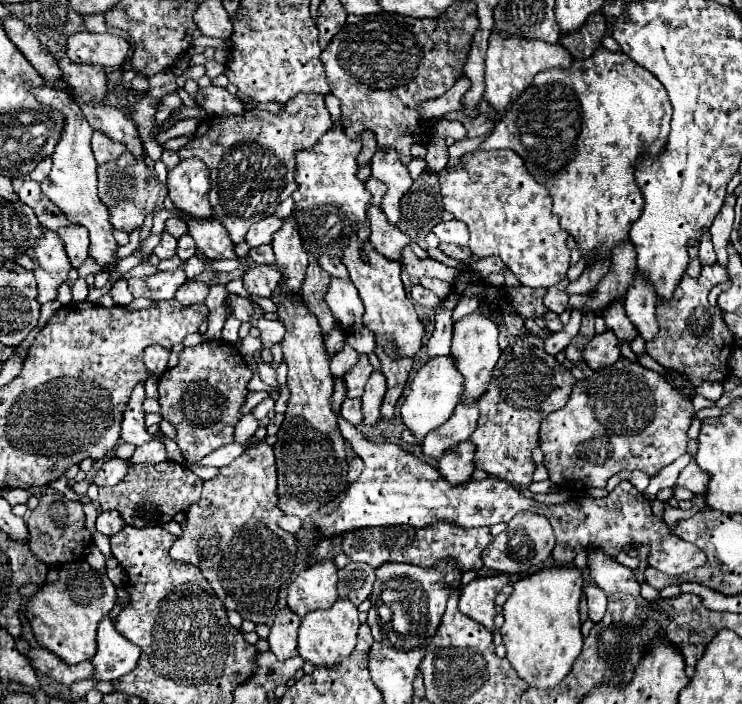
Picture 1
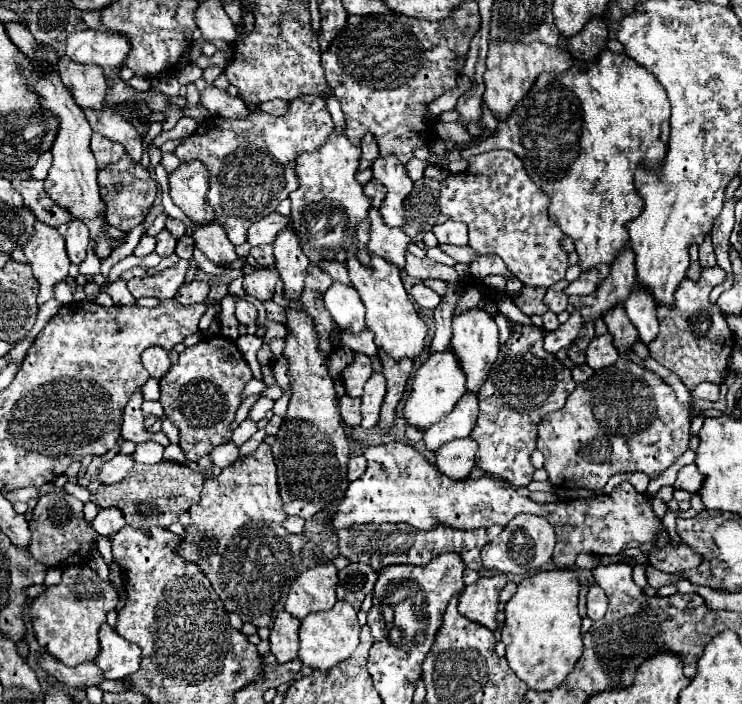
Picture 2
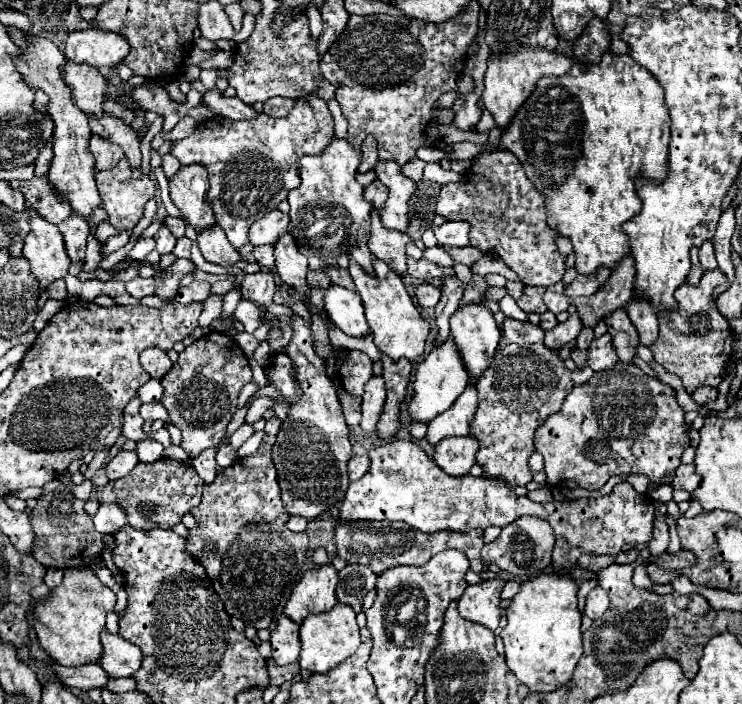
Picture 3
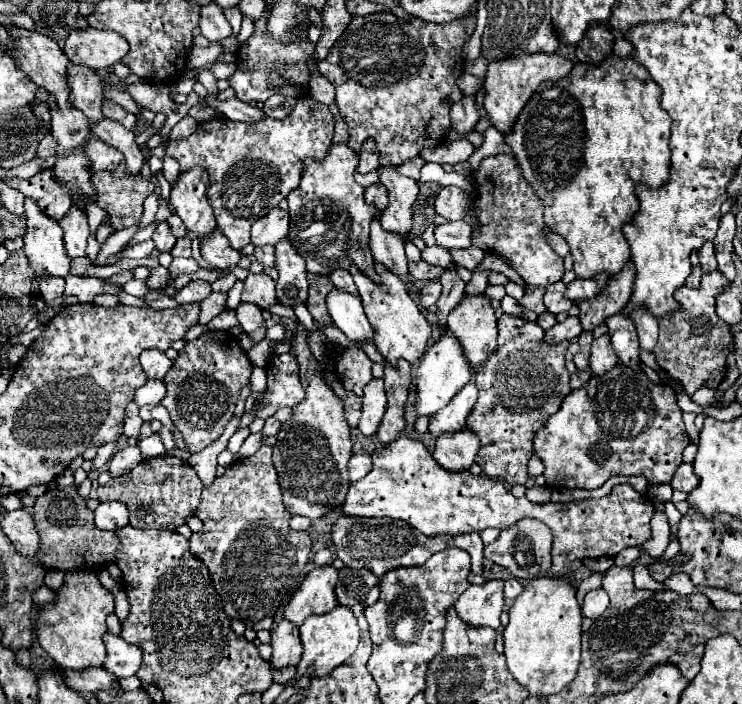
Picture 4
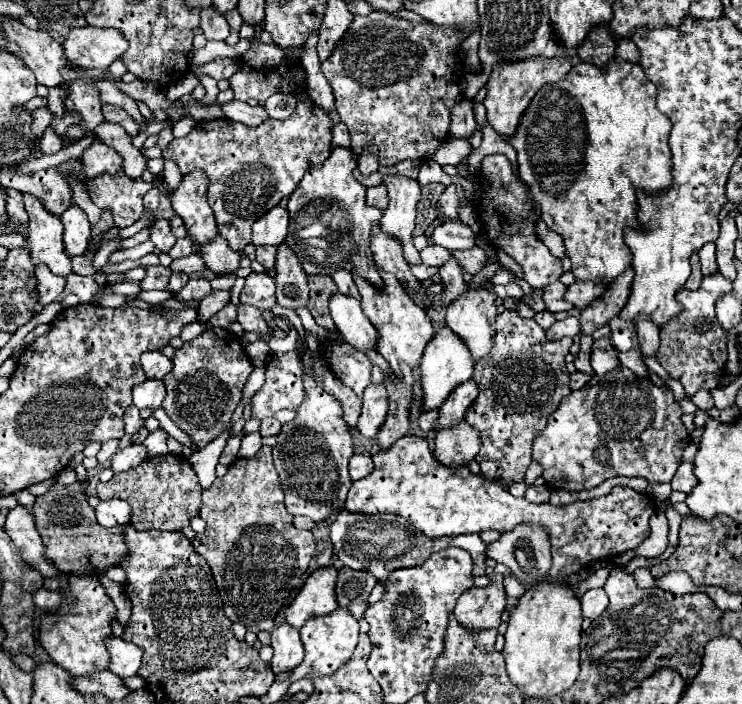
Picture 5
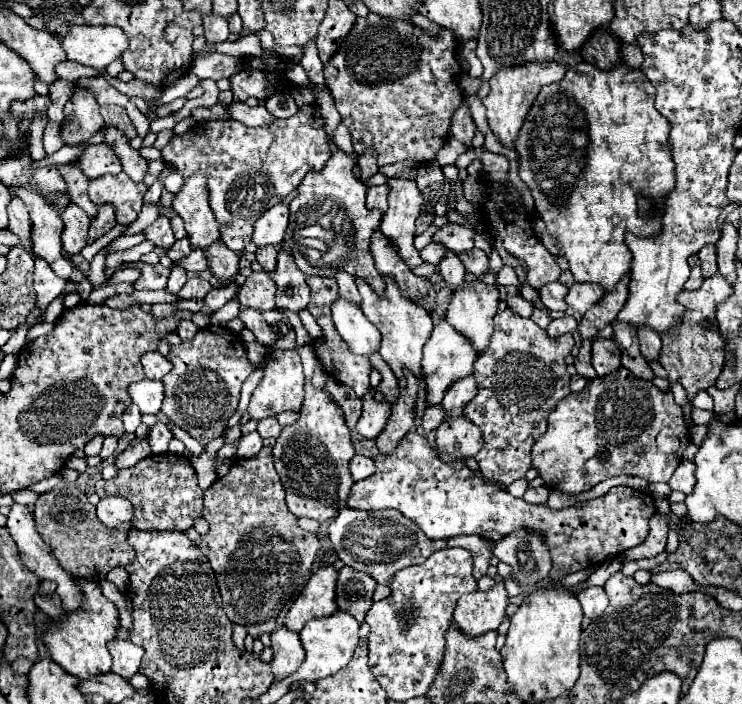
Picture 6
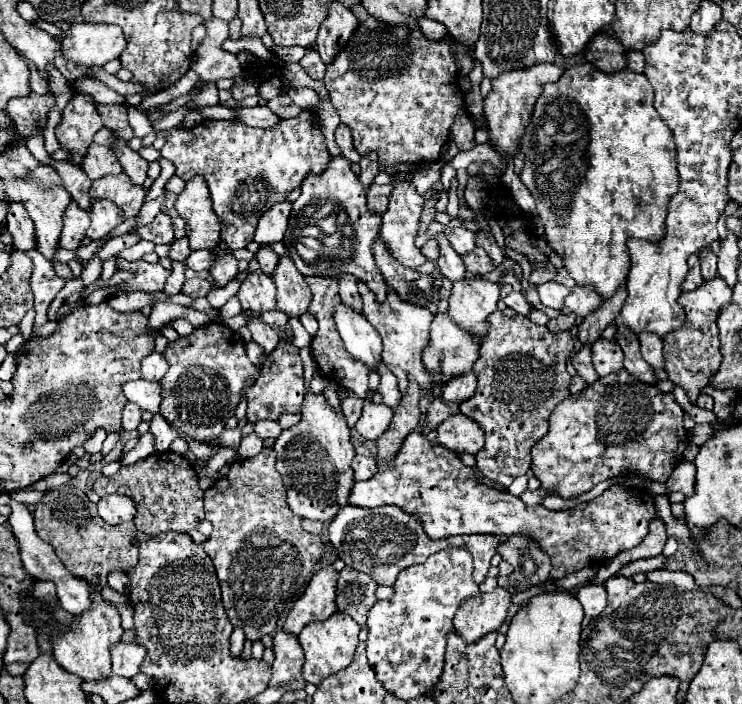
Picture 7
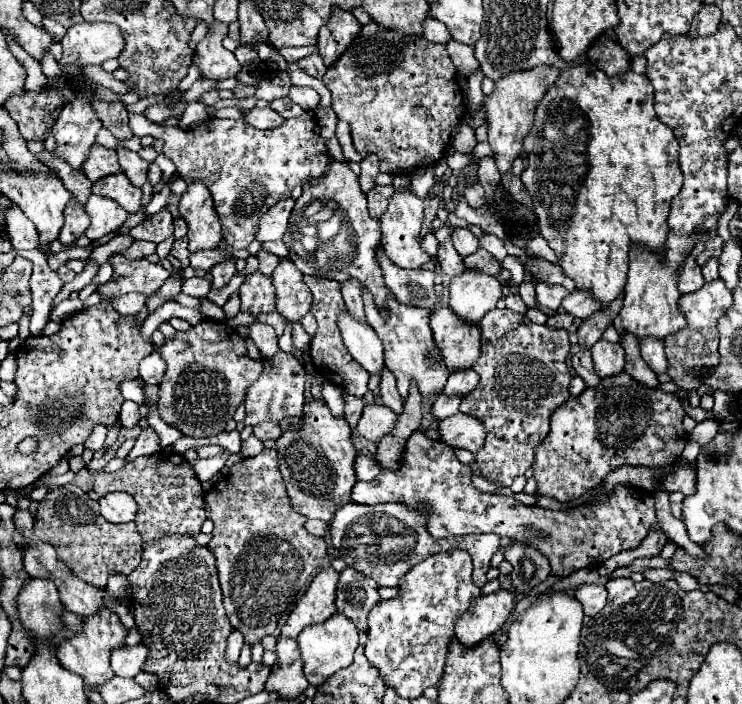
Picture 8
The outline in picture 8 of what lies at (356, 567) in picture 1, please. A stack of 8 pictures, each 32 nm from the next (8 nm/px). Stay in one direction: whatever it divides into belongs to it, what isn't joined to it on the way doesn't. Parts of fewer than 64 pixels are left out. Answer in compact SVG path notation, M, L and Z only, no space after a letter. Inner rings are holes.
M344 568L340 572L336 588L336 608L356 624L360 634L366 634L368 612L376 604L380 604L380 600L382 598L378 594L378 584L372 578L354 568Z

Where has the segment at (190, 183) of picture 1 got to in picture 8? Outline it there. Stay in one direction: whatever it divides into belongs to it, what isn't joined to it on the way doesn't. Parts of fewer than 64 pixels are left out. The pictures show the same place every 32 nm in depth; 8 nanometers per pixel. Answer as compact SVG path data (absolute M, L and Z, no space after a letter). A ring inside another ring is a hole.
M194 182L180 198L180 216L188 222L188 250L202 252L218 248L222 240L222 226L216 216L214 202L204 184Z

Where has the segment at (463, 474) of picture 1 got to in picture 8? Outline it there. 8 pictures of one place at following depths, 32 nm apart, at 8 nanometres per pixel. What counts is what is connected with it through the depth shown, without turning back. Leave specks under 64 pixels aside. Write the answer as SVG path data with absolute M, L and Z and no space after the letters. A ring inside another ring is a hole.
M462 412L440 422L440 440L448 446L464 448L476 454L484 446L484 438L484 426L478 420L472 420L472 416L464 416Z

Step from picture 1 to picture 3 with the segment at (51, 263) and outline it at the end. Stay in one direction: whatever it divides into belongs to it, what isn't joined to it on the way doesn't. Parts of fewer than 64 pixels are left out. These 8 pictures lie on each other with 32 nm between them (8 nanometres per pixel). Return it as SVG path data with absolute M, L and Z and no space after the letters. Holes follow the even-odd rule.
M26 204L26 212L30 216L30 234L24 240L24 256L30 262L32 274L40 280L40 298L37 306L44 306L48 296L44 294L44 286L56 278L64 278L70 268L70 260L64 248L64 240L60 236L60 228L56 224L48 224L42 216Z

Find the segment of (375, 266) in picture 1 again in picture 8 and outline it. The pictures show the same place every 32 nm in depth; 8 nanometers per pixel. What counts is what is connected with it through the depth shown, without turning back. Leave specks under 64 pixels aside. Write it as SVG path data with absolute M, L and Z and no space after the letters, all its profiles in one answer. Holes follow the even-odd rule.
M364 290L364 308L366 308L366 318L372 324L372 328L376 330L376 334L380 336L382 344L384 344L384 362L386 368L396 376L398 382L398 392L404 398L408 398L408 388L410 384L416 384L422 398L432 398L436 394L440 394L444 390L444 380L448 380L448 372L444 372L444 368L440 368L440 364L436 364L436 368L432 368L432 364L428 364L428 352L432 352L432 328L430 328L430 312L422 310L422 308L410 308L410 306L402 306L398 304L392 296L388 296L388 310L390 314L384 316L382 312L378 312L378 306L374 304L372 294L368 294Z

